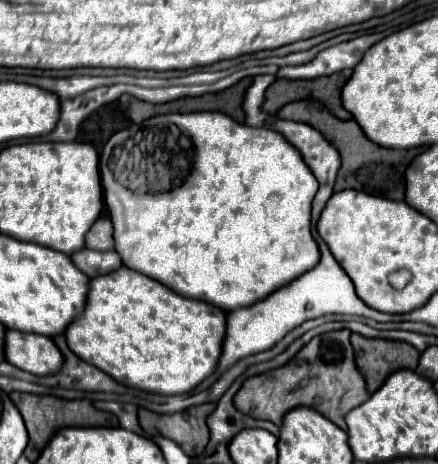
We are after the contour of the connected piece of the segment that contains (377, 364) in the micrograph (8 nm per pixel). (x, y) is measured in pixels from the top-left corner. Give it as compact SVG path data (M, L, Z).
M351 334L351 344L355 350L355 364L367 382L369 394L373 394L395 370L415 370L419 362L419 352L407 342Z

